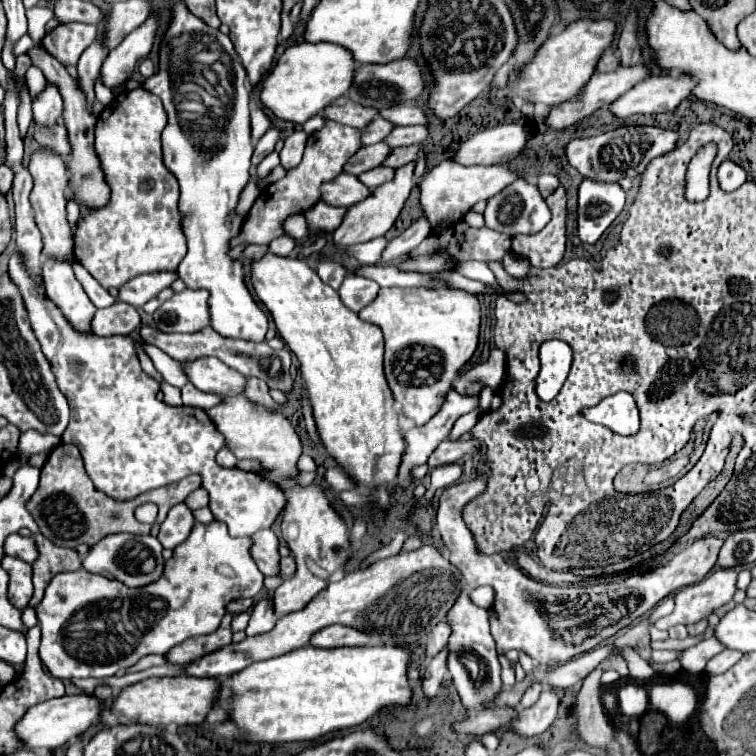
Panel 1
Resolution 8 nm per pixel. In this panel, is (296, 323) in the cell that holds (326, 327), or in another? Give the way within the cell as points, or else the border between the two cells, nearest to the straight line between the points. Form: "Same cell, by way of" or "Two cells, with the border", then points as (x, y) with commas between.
Same cell, by way of (309, 327)

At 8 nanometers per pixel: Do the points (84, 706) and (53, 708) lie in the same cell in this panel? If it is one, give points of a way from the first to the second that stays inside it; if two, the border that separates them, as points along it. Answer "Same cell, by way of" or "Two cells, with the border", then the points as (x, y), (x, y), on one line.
Same cell, by way of (69, 712)

